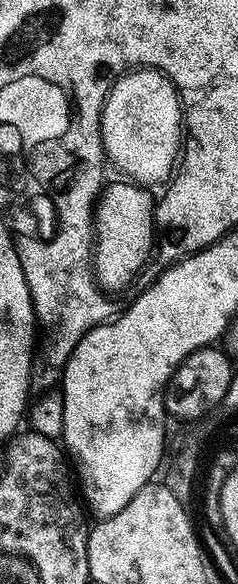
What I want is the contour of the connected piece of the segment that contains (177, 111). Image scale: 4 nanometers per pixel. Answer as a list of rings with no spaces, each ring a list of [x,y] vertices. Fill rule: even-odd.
[[[135,69],[118,76],[101,108],[101,145],[105,155],[125,165],[133,177],[157,181],[183,149],[183,110],[177,88],[158,69]]]

